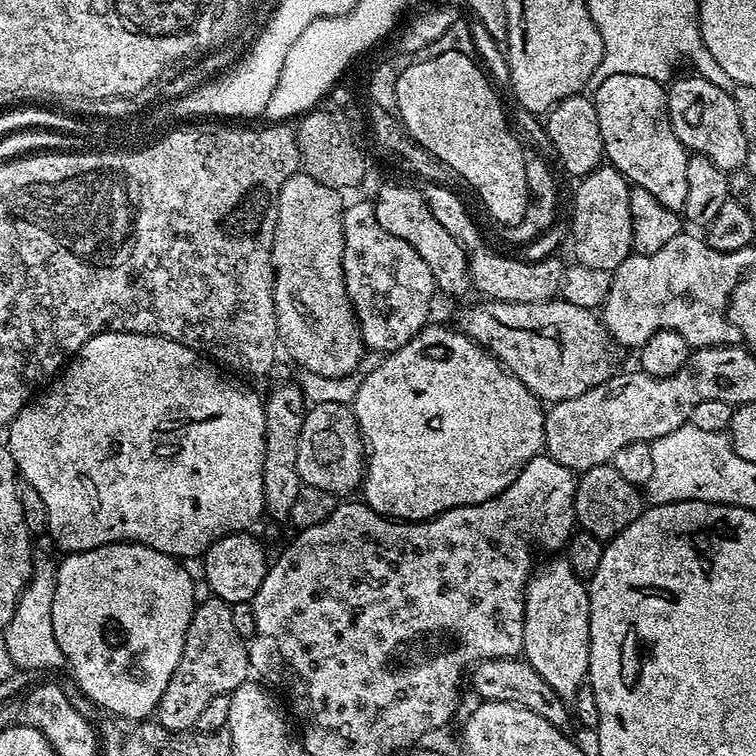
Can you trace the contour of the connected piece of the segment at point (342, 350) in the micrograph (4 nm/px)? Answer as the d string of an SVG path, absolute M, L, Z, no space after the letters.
M297 170L293 176L286 178L282 190L276 199L276 229L272 235L272 270L274 273L274 283L272 293L274 294L274 306L276 307L276 335L279 343L288 351L288 356L300 368L305 368L308 372L313 372L316 376L325 376L328 380L336 380L339 376L348 376L360 364L360 359L366 355L364 340L360 337L360 323L356 321L356 311L352 308L350 298L346 294L344 285L344 271L342 270L342 250L344 249L344 209L346 200L343 200L341 193L335 188L326 186L314 178L310 178L308 173Z

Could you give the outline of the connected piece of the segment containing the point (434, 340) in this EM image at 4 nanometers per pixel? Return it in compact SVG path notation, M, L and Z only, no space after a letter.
M429 323L406 346L396 352L387 353L384 360L356 388L356 397L350 400L350 407L360 423L360 432L366 445L366 471L362 481L363 503L375 510L379 516L387 516L401 522L419 522L440 516L451 508L465 508L471 504L481 504L501 496L518 478L520 471L535 456L541 455L544 447L544 414L545 409L536 395L528 389L519 378L508 371L495 356L491 356L481 344L469 338L459 327L447 328L444 324Z

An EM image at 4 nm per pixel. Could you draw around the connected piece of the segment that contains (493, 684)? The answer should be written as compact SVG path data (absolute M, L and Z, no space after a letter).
M523 655L480 660L471 669L470 684L471 680L472 688L480 695L481 701L517 704L534 710L534 714L546 718L546 722L553 724L559 732L568 734L573 731L571 728L574 727L574 712L569 701L563 700L558 690L554 690L550 682L546 682L546 678L542 678L542 674L538 674L538 670L534 670L534 666L530 666L530 662Z

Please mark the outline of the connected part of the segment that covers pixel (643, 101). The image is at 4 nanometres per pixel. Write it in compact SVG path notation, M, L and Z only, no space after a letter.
M614 74L614 78L606 78L602 86L594 89L594 99L598 110L598 126L602 126L607 163L617 168L625 180L635 187L650 190L650 194L654 194L654 198L658 198L662 206L683 209L686 202L686 162L690 153L682 146L682 142L678 142L672 129L665 85L659 80L642 78L638 74Z

